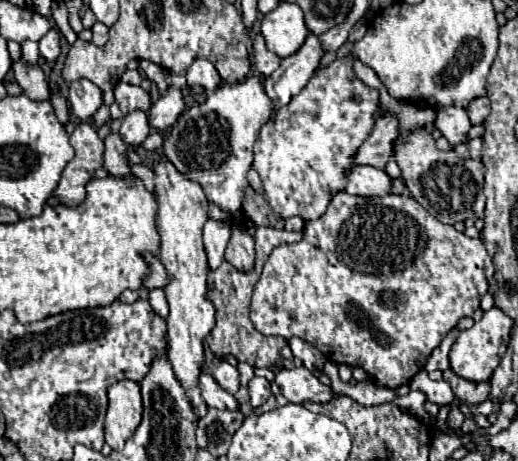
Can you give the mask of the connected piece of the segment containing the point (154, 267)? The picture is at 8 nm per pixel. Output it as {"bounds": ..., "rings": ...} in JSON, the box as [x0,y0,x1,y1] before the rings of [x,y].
{"bounds":[144,256,168,290],"rings":[[[146,256],[146,260],[150,262],[150,270],[152,270],[152,272],[150,272],[150,276],[144,280],[144,286],[146,286],[148,290],[152,290],[152,288],[162,288],[162,286],[166,284],[166,278],[168,278],[162,262],[158,260],[158,256]]]}

